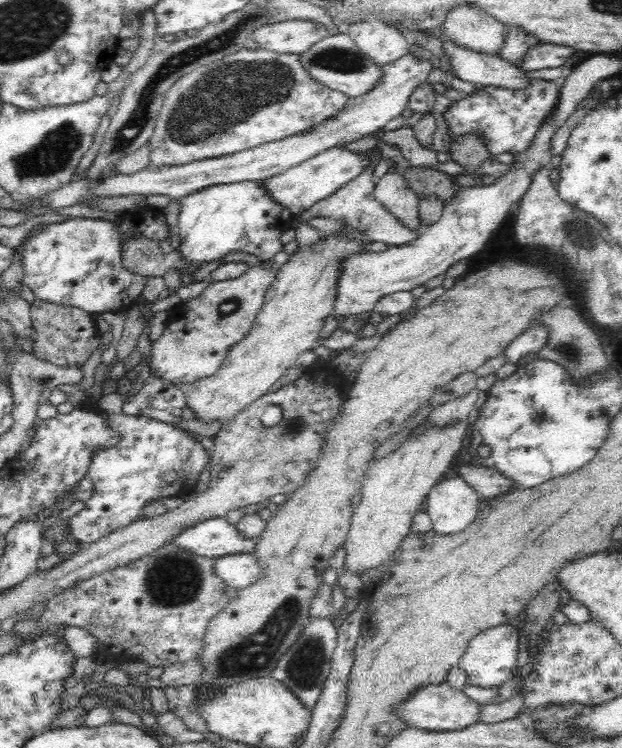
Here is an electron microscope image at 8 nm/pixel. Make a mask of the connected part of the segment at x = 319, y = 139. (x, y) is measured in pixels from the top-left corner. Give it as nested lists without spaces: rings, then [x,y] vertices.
[[[408,52],[380,67],[380,82],[368,90],[366,94],[356,98],[349,98],[346,106],[333,118],[326,119],[322,124],[313,129],[300,133],[296,136],[289,136],[279,141],[266,143],[253,149],[229,154],[220,158],[206,159],[203,161],[191,162],[180,166],[165,166],[159,169],[142,169],[132,175],[119,173],[116,178],[89,184],[87,180],[81,179],[69,184],[64,184],[58,192],[50,192],[50,200],[36,202],[32,206],[50,206],[50,208],[66,208],[77,204],[81,199],[94,193],[96,197],[116,197],[129,195],[166,195],[180,201],[190,194],[196,194],[204,188],[220,186],[220,184],[236,184],[238,182],[264,182],[264,180],[274,177],[288,168],[304,162],[307,158],[316,156],[343,142],[356,140],[360,136],[379,132],[390,120],[401,116],[406,110],[410,95],[417,86],[427,82],[428,75],[432,72],[432,62],[417,56],[415,52]]]

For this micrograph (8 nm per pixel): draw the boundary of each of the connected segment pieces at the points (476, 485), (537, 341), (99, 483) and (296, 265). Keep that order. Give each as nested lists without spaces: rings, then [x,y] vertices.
[[[462,464],[457,476],[476,490],[481,500],[512,490],[512,481],[492,468]]]
[[[533,324],[504,348],[504,363],[518,365],[525,362],[530,354],[538,352],[546,344],[546,335],[547,329],[544,326]]]
[[[124,413],[102,415],[106,425],[120,435],[114,446],[96,448],[90,454],[91,466],[87,476],[93,484],[91,497],[84,502],[84,507],[68,520],[71,534],[79,544],[87,545],[96,542],[116,529],[128,526],[139,518],[139,511],[148,502],[160,501],[161,498],[184,498],[194,491],[200,474],[210,466],[210,453],[188,431],[178,429],[171,423],[158,422],[146,415],[128,416]]]
[[[351,230],[351,232],[351,239],[326,237],[322,244],[316,244],[314,248],[297,250],[289,262],[276,271],[274,282],[267,290],[264,304],[258,311],[258,318],[256,318],[252,330],[240,342],[230,347],[220,368],[208,378],[202,378],[192,384],[180,383],[177,385],[184,393],[185,407],[194,413],[194,419],[207,425],[215,421],[215,424],[221,429],[226,423],[235,419],[235,416],[250,403],[268,393],[276,380],[280,380],[290,367],[296,366],[294,362],[298,360],[299,356],[316,345],[316,340],[320,338],[320,332],[326,319],[333,314],[336,278],[340,274],[343,259],[350,254],[362,251],[361,243],[364,242],[364,235],[356,230]]]

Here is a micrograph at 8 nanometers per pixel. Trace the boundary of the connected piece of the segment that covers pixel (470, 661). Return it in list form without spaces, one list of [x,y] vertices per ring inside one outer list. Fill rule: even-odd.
[[[500,625],[480,631],[467,644],[466,652],[458,663],[464,675],[467,677],[467,684],[483,689],[490,689],[502,686],[513,676],[518,654],[518,630],[516,627]]]

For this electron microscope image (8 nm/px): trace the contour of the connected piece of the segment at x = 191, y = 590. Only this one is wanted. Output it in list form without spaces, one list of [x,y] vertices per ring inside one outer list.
[[[162,545],[152,554],[144,555],[125,567],[95,575],[48,599],[37,619],[15,621],[10,632],[26,642],[32,640],[38,629],[44,630],[49,624],[77,626],[88,631],[94,637],[94,643],[98,643],[93,655],[98,662],[138,662],[148,664],[148,667],[164,668],[176,662],[198,659],[208,620],[220,612],[229,600],[224,595],[224,581],[212,571],[212,562],[213,558],[189,553],[176,545]]]

